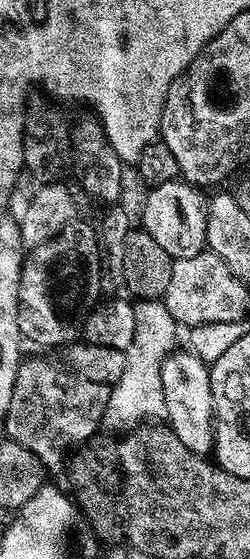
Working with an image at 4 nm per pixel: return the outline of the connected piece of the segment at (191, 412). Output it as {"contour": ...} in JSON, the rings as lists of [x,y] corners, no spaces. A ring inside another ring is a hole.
{"contour":[[[181,348],[164,357],[160,365],[159,393],[164,393],[164,410],[168,413],[167,425],[171,426],[174,436],[201,456],[208,456],[214,450],[214,396],[210,392],[210,366],[198,355]]]}

